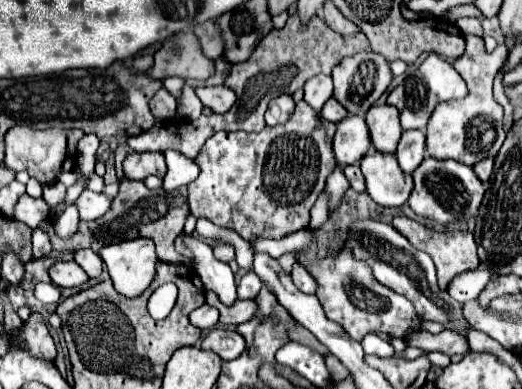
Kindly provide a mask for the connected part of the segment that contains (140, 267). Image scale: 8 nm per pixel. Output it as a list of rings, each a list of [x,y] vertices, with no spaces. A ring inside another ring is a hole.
[[[148,238],[110,244],[100,250],[100,256],[110,272],[114,288],[126,296],[140,296],[156,276],[158,256],[154,242]]]

